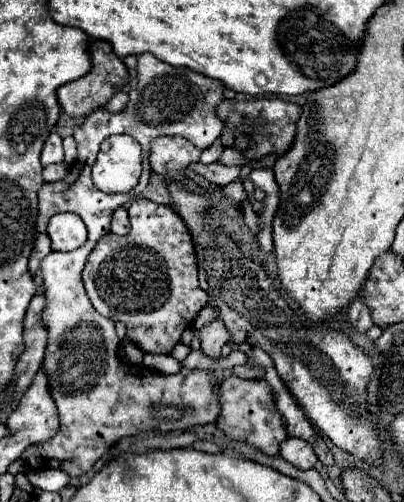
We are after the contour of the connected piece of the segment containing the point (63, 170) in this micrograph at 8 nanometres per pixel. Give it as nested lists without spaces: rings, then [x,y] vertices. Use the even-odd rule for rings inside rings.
[[[67,163],[47,165],[47,167],[43,169],[43,179],[45,179],[47,183],[51,183],[51,181],[61,181],[61,179],[65,179],[67,171],[69,171],[69,165],[67,165]]]

